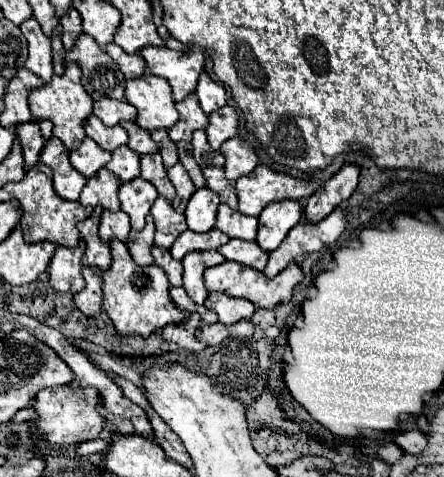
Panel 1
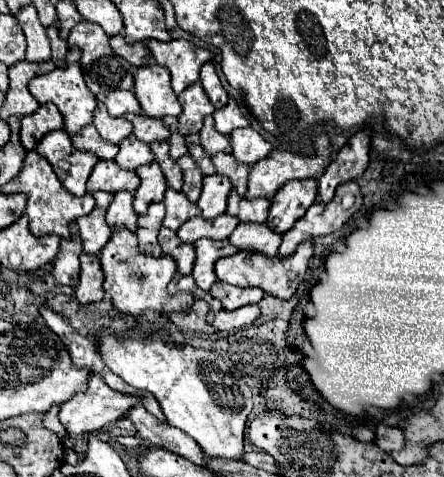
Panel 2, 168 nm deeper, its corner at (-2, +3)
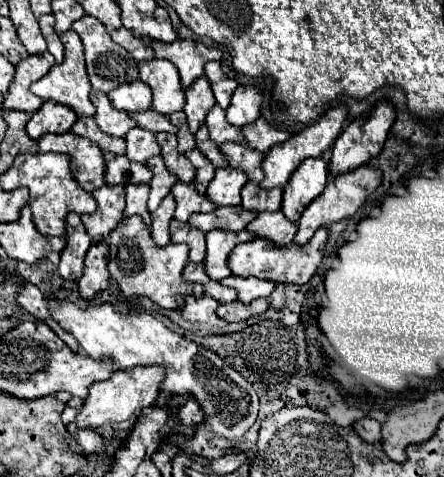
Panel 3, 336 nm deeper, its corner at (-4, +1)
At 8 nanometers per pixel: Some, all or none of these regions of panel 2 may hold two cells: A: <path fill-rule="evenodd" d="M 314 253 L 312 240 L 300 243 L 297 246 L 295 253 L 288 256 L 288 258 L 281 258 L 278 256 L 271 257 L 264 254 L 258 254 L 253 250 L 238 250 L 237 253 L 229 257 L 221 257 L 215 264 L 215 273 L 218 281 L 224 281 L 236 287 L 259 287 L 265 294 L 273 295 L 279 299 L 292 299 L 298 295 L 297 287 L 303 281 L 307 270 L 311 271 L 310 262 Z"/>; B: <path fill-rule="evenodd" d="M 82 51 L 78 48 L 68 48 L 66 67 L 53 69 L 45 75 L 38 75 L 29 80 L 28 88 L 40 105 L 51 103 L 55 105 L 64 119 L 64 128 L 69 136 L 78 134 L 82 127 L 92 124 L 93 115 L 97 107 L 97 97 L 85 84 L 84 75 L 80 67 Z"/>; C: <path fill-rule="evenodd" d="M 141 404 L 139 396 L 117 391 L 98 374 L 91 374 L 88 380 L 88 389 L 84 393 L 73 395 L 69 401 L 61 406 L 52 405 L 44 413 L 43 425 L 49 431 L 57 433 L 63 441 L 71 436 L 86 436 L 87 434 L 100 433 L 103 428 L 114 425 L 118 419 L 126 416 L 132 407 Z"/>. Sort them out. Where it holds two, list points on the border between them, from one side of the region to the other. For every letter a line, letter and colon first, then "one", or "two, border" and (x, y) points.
A: one
B: one
C: two, border (60, 406), (57, 412), (58, 420), (68, 435)

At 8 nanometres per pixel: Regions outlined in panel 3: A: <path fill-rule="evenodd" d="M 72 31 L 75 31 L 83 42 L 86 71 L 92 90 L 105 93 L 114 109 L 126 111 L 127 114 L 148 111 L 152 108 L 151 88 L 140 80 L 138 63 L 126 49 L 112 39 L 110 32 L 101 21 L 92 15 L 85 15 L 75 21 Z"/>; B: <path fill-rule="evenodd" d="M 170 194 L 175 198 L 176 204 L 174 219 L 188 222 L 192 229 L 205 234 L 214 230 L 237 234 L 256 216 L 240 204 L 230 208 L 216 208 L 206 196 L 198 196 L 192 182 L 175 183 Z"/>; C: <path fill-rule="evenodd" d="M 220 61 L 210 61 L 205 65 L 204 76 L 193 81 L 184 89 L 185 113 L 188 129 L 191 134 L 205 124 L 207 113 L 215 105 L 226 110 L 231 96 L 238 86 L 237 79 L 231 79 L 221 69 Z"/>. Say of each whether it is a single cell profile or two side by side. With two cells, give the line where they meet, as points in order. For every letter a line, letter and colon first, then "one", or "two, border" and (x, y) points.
A: two, border (139, 80), (136, 79), (120, 84), (105, 93)
B: two, border (215, 207), (207, 212), (194, 212), (187, 219), (188, 221)
C: two, border (204, 75), (210, 85), (216, 104)

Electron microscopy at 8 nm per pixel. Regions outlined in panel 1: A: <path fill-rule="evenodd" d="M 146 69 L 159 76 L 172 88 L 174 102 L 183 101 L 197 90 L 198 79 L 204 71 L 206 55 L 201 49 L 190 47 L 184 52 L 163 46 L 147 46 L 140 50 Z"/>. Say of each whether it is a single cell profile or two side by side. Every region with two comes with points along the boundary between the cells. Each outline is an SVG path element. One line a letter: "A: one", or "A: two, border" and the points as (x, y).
A: one

